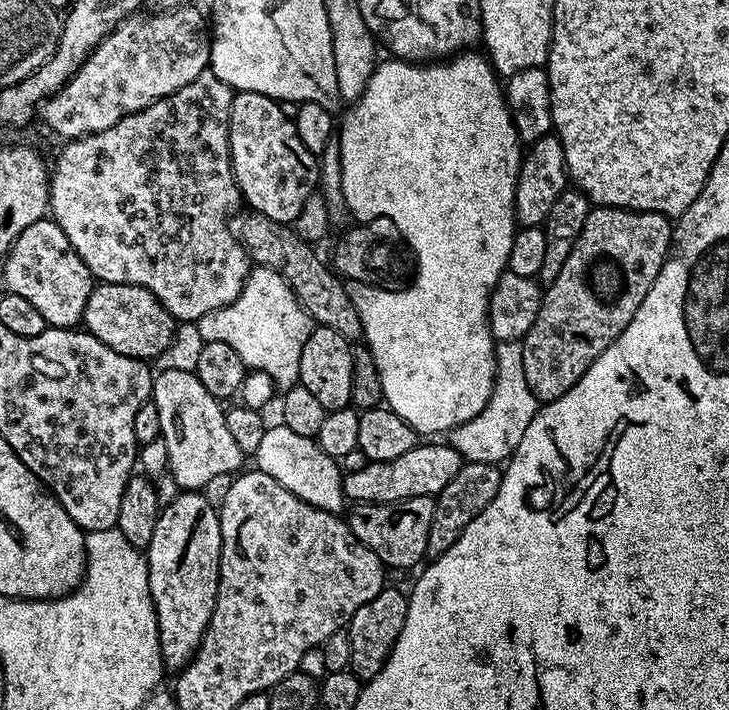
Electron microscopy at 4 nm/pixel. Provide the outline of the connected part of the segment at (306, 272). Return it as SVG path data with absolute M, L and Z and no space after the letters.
M249 211L248 217L238 224L238 239L244 245L253 265L272 268L294 290L300 305L321 328L338 330L350 342L361 339L360 315L354 306L345 281L327 263L316 257L317 250L311 243L304 241L296 233L295 227L279 224L266 218L261 212Z

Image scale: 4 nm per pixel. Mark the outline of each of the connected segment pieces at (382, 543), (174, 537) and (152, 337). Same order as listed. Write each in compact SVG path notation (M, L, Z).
M431 496L395 500L389 504L357 504L347 509L346 519L354 538L362 542L389 569L412 568L426 556L426 538L430 535L430 522L434 518L435 499Z
M184 490L165 508L146 550L150 594L156 607L158 638L165 669L179 670L194 658L214 614L220 581L220 513L200 490Z
M103 282L93 287L82 324L91 336L98 338L98 342L110 346L110 350L118 350L118 354L145 362L152 362L155 356L162 355L171 346L178 328L178 321L150 290L133 284Z

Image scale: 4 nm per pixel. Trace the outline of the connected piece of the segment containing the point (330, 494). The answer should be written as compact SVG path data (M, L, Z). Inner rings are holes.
M276 422L262 434L262 443L254 453L254 460L259 471L270 474L279 485L285 486L308 505L337 514L343 511L346 497L341 465L335 457L322 451L313 437L297 434L283 422Z

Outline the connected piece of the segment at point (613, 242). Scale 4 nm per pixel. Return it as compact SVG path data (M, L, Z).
M603 206L593 207L589 211L586 222L574 242L574 250L570 250L570 258L566 258L562 270L558 270L558 274L551 277L549 284L552 285L546 288L543 293L538 318L534 318L534 326L530 326L530 330L524 335L522 341L522 370L526 370L526 382L529 383L530 390L533 391L540 402L562 398L562 394L566 394L566 390L570 390L570 386L574 386L578 382L578 378L582 378L582 374L586 374L586 370L590 370L594 361L616 341L622 334L622 330L626 330L630 318L634 318L638 306L642 306L642 298L646 298L650 286L656 281L665 260L668 259L672 246L673 227L673 221L669 217L657 212L632 212L628 208L606 208Z

